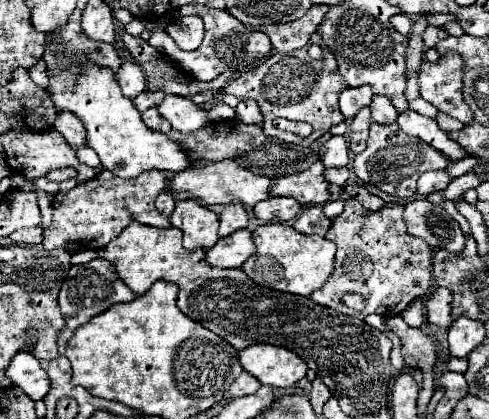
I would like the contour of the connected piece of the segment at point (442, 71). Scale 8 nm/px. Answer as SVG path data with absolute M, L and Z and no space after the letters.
M459 54L439 58L435 64L423 62L419 70L419 84L421 98L431 102L439 112L457 118L467 126L473 122L473 114L463 100L461 70L463 60L459 58Z

